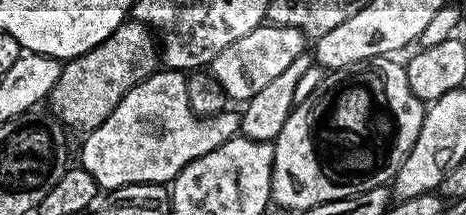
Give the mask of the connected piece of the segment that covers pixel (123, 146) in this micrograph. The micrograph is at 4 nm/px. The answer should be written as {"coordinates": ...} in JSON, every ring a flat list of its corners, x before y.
{"coordinates":[[157,70,138,82,94,131,83,137,79,167,85,168,101,190,131,184,171,185,173,178,194,158,218,150,240,130,240,112,225,110,213,116,196,116,186,98,187,75,180,70]]}

